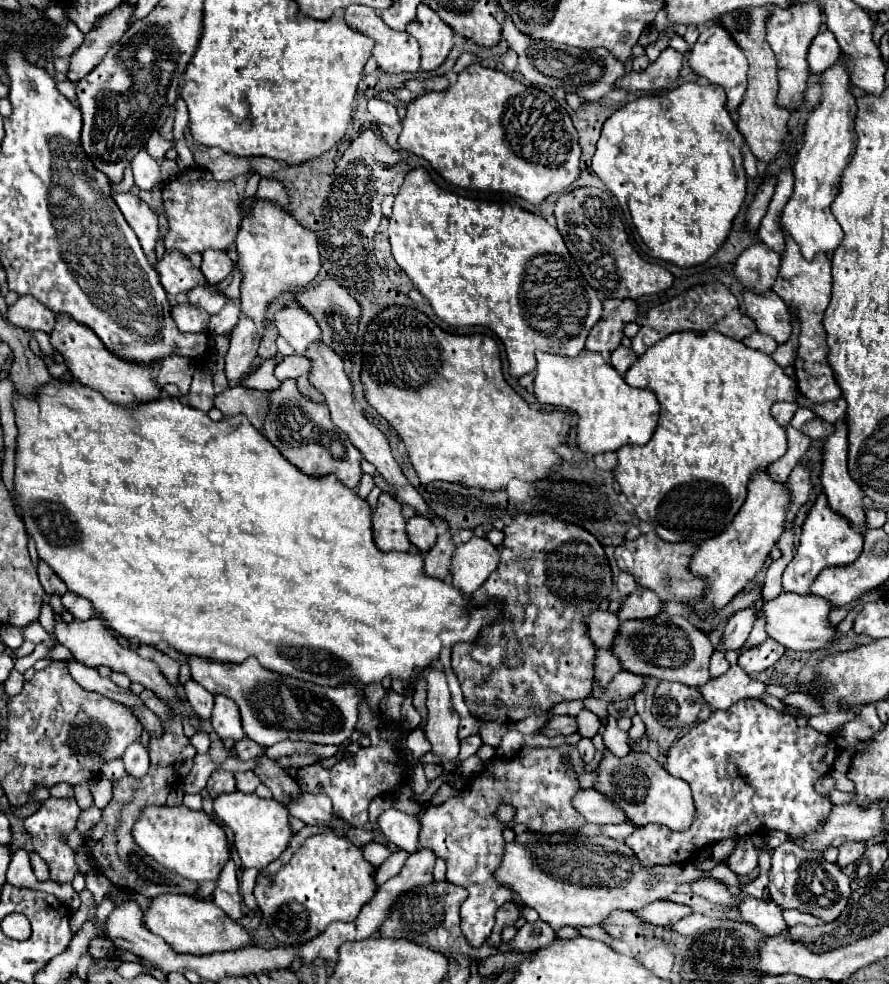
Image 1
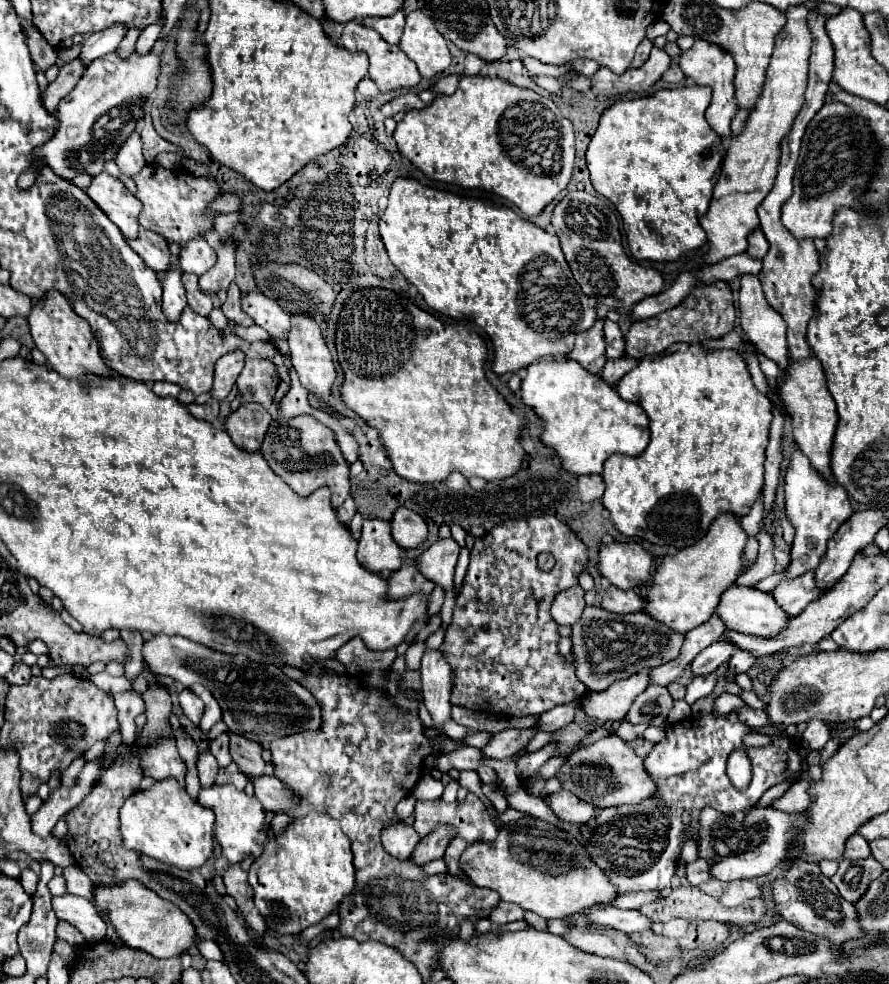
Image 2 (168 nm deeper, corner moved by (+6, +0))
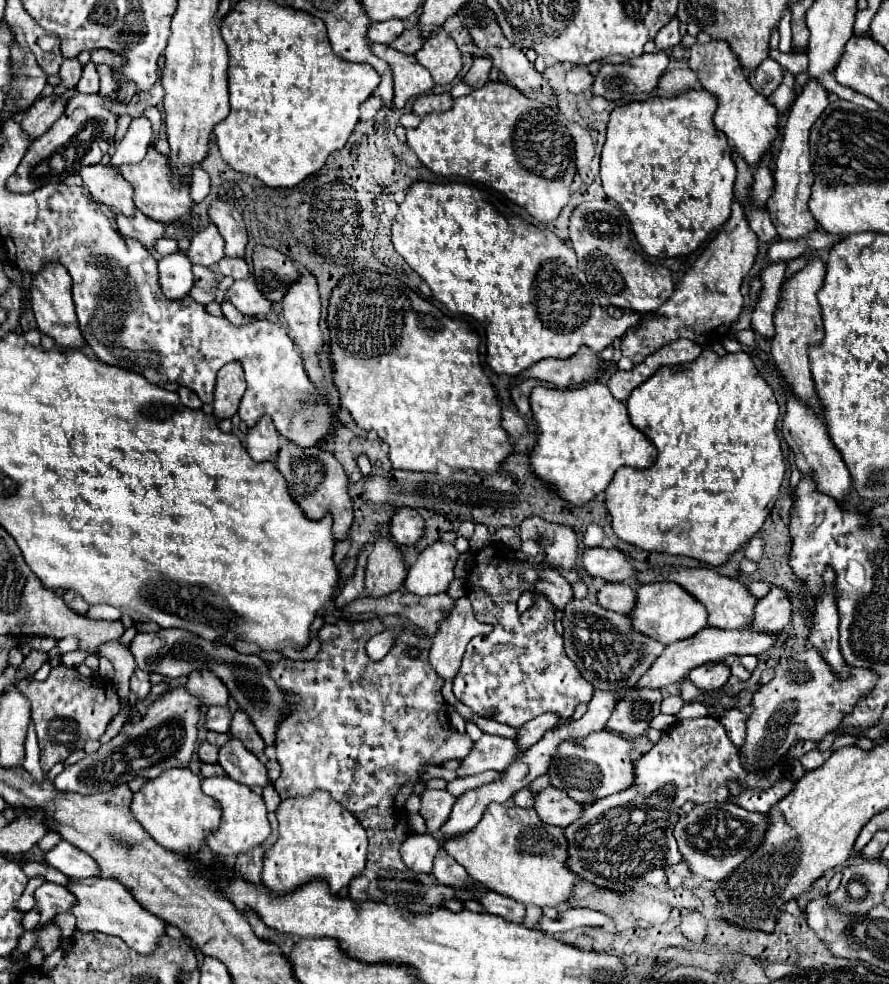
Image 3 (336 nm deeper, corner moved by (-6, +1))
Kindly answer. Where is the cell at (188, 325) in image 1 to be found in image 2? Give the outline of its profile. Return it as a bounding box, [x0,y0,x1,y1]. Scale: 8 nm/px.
[160,268,188,322]

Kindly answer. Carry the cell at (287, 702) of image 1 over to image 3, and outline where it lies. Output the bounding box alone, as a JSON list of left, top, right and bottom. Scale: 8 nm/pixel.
[130,629,284,745]

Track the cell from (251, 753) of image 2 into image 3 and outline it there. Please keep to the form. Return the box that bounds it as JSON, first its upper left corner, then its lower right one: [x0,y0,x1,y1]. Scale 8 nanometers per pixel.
[232,709,264,751]

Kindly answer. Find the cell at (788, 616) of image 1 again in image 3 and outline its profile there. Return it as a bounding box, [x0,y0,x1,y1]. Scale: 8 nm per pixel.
[636,567,758,629]

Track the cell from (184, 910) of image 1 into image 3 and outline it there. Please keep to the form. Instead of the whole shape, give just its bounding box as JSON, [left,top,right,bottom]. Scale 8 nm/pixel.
[66,879,164,953]

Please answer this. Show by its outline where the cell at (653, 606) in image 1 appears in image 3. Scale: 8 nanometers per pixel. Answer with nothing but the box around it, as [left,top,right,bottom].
[596,583,636,615]

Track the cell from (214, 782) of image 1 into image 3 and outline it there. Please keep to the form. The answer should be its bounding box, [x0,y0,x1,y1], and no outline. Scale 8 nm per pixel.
[198,741,218,763]

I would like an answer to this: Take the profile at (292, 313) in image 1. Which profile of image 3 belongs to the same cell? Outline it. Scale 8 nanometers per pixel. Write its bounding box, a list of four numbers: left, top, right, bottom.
[228,279,272,315]

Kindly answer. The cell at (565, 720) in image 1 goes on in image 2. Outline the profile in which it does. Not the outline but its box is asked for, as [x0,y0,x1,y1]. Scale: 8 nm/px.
[482,728,538,758]

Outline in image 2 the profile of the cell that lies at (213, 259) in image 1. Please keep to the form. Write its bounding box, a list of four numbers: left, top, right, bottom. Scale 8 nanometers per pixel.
[180,240,216,276]

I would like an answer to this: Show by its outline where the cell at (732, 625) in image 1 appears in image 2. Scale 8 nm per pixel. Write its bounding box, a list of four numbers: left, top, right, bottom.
[692,640,734,674]

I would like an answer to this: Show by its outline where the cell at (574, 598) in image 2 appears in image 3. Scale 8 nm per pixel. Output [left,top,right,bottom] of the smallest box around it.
[534,567,572,609]

